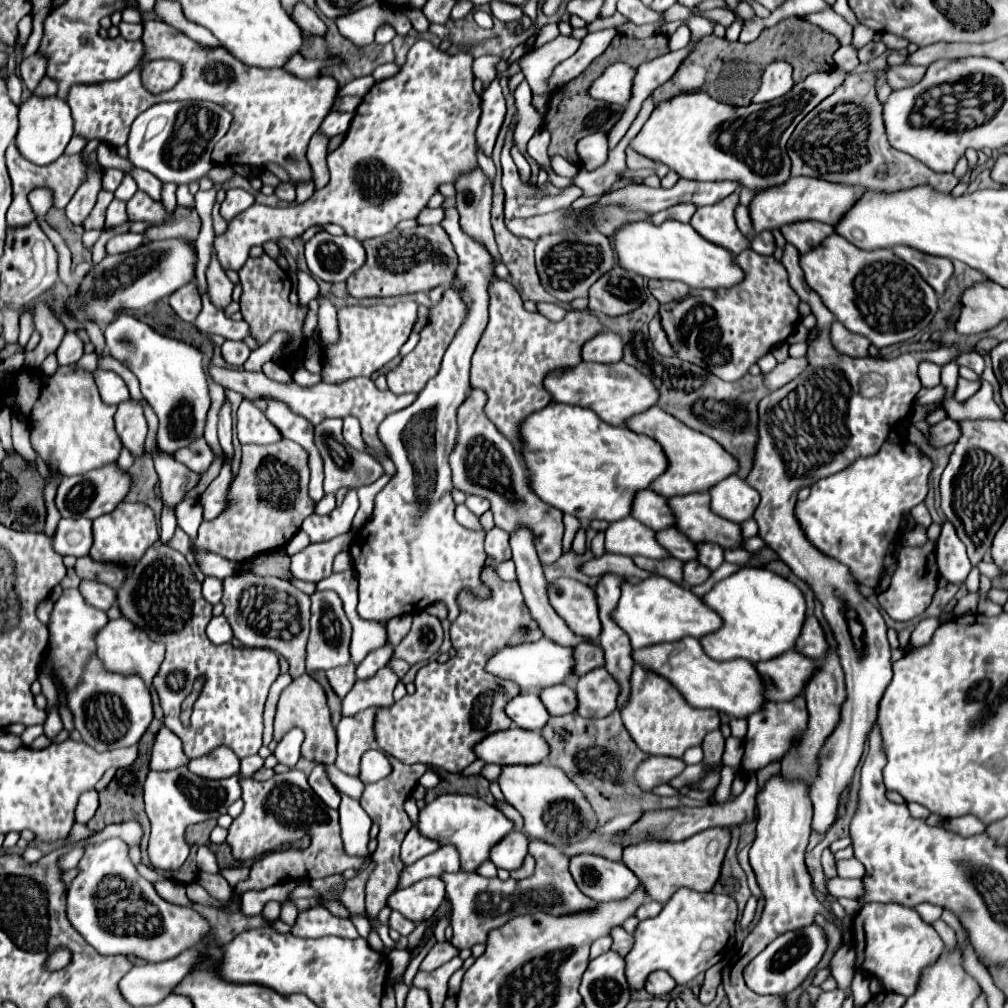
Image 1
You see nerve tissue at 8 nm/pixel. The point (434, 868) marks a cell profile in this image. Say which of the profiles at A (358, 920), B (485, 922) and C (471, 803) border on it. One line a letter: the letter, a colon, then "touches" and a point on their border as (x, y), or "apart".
A: apart
B: touches (450, 872)
C: touches (457, 851)

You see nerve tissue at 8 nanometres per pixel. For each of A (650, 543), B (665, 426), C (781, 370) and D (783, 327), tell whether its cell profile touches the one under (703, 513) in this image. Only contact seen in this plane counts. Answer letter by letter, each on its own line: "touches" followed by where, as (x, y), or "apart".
A: apart
B: touches (688, 493)
C: apart
D: apart

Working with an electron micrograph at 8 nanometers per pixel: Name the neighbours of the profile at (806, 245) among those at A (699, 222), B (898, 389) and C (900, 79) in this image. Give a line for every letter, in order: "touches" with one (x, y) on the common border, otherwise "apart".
A: apart
B: touches (794, 246)
C: apart

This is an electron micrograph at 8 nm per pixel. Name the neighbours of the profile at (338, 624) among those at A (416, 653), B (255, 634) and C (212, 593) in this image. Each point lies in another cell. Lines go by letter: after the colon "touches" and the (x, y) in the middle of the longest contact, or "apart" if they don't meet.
A: apart
B: touches (308, 634)
C: apart

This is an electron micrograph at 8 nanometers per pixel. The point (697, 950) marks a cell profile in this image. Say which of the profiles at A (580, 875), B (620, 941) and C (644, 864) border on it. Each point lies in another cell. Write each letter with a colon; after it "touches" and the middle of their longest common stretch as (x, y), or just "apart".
A: apart
B: touches (632, 945)
C: touches (687, 887)

